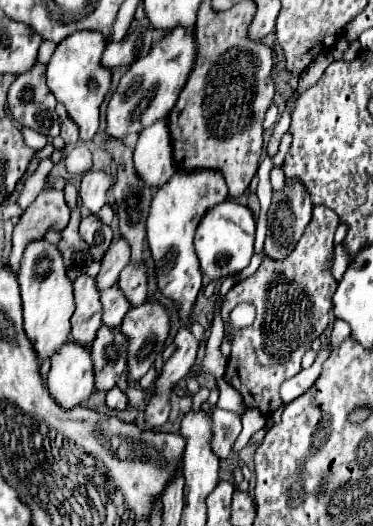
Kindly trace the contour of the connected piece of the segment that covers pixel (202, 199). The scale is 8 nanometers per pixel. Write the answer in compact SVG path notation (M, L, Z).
M176 170L176 174L160 186L152 198L150 214L146 220L148 244L152 258L156 262L158 288L172 300L180 304L180 316L188 318L202 286L200 262L194 250L194 234L202 216L216 204L228 198L226 180L220 170Z

